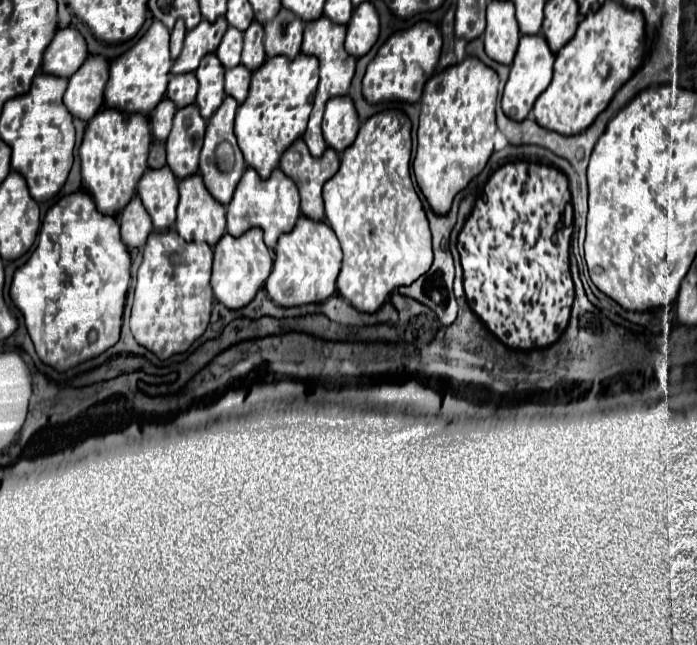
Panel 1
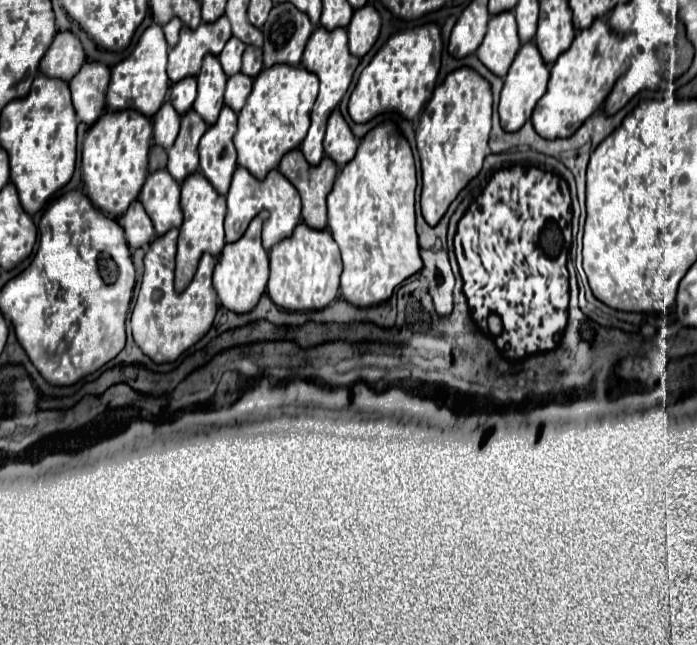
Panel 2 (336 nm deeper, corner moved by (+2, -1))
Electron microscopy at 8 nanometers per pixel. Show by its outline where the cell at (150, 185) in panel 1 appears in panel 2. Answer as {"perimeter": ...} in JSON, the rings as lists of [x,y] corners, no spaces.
{"perimeter":[[[168,170],[152,172],[146,178],[138,200],[146,208],[158,236],[166,234],[170,228],[180,228],[180,184],[170,176]]]}

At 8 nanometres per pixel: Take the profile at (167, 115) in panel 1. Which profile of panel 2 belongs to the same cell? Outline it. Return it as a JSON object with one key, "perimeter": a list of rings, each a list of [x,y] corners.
{"perimeter":[[[170,102],[162,104],[162,108],[156,112],[156,116],[152,118],[154,122],[154,144],[162,146],[162,148],[170,148],[178,136],[178,128],[180,128],[180,114],[172,108]]]}

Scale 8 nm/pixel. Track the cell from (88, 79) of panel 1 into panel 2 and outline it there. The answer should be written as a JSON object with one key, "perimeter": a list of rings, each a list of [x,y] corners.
{"perimeter":[[[86,62],[78,76],[70,80],[72,104],[80,122],[92,126],[104,112],[106,90],[110,82],[110,68],[102,62]]]}

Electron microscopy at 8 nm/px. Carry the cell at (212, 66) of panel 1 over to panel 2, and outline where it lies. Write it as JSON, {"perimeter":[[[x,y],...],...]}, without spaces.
{"perimeter":[[[206,56],[202,70],[198,74],[198,96],[194,100],[194,110],[202,120],[212,126],[218,120],[218,114],[224,106],[224,88],[228,76],[224,74],[216,56]]]}

